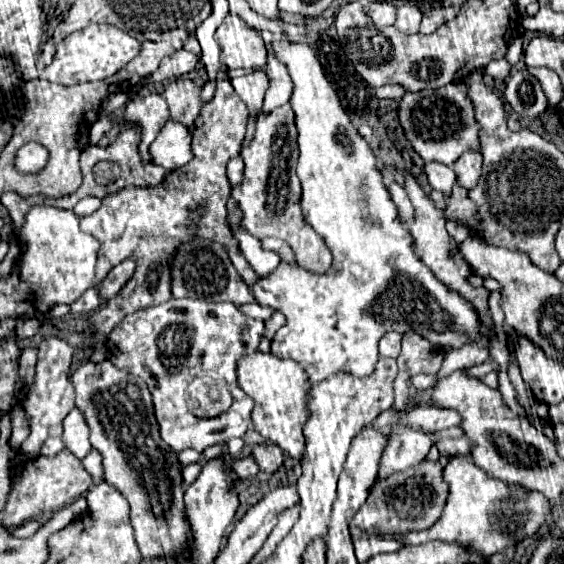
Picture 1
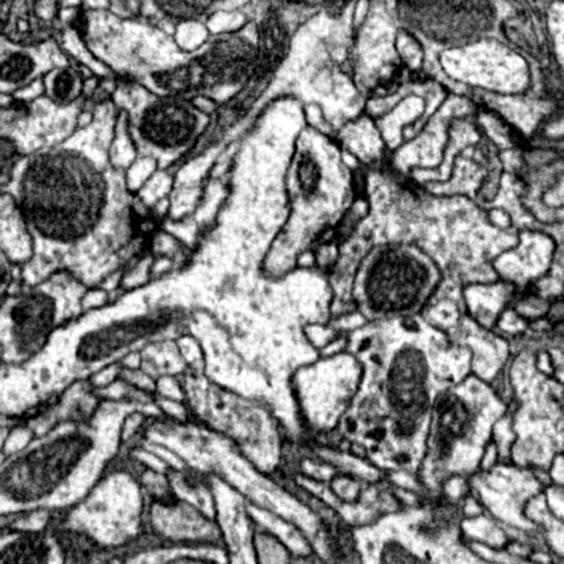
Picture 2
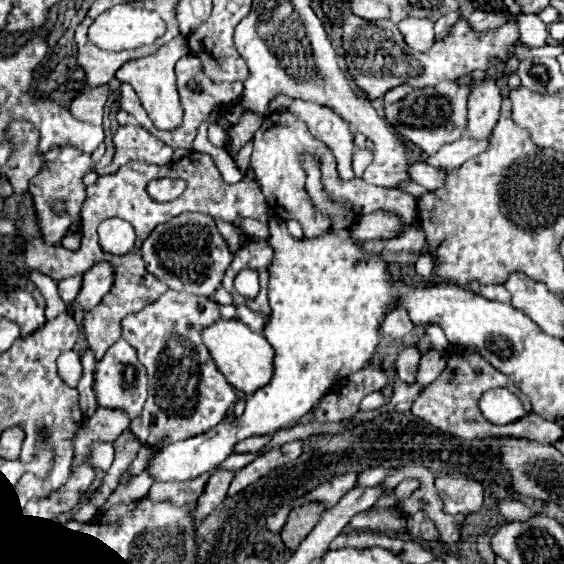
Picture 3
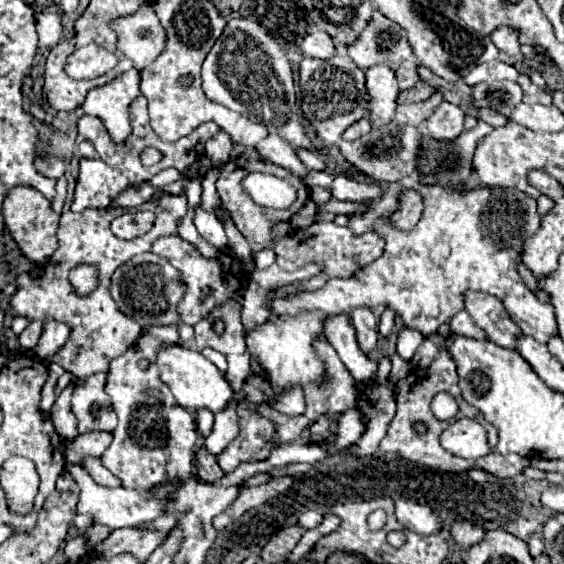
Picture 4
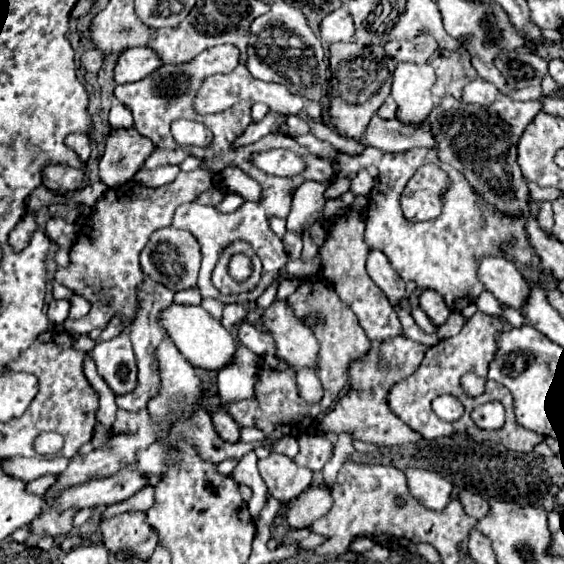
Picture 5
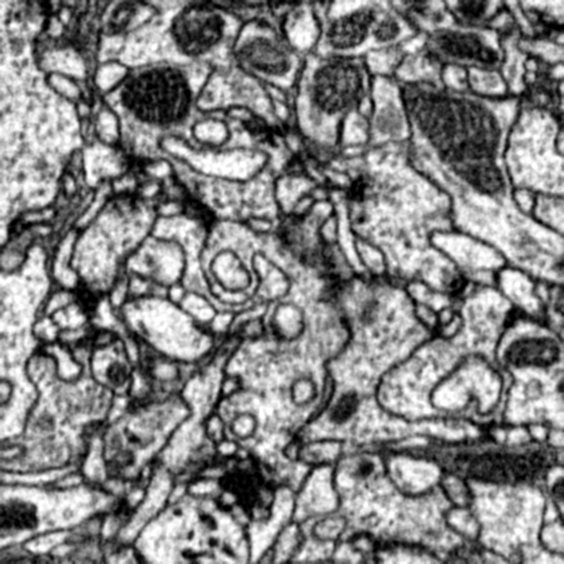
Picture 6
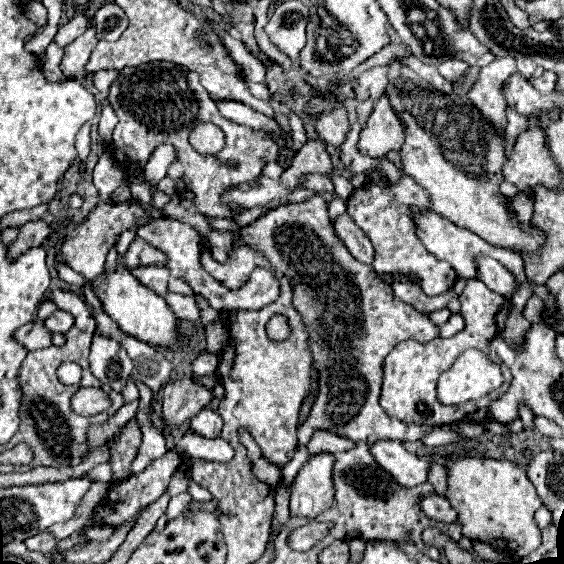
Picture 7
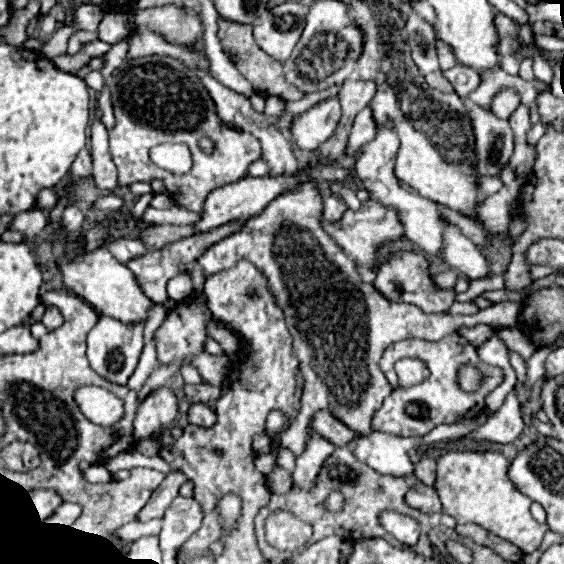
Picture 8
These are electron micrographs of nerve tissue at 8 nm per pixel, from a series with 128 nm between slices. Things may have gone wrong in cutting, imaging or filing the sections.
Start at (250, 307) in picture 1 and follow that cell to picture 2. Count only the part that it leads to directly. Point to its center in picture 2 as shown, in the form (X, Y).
(354, 321)

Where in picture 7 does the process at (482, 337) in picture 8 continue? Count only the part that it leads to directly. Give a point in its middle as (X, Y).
(453, 327)

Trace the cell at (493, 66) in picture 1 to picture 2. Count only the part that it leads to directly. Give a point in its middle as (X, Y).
(42, 123)

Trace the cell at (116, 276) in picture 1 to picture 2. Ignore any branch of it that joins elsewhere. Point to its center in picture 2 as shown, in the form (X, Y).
(483, 303)

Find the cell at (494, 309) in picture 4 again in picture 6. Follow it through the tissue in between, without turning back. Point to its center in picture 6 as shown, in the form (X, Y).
(478, 263)

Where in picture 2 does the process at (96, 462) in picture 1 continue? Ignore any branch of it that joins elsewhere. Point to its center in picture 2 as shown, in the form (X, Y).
(489, 458)

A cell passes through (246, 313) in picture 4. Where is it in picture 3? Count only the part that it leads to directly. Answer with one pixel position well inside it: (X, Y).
(378, 225)

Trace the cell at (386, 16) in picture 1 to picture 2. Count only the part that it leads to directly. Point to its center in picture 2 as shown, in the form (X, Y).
(229, 22)

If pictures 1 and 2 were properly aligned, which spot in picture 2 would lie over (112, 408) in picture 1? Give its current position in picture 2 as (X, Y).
(468, 423)

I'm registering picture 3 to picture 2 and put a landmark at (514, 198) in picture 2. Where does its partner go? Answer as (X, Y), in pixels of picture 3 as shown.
(85, 162)

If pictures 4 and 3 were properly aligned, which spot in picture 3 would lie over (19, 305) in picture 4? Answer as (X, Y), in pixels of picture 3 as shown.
(50, 264)

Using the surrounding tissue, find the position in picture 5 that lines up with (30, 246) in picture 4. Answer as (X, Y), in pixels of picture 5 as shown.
(63, 215)

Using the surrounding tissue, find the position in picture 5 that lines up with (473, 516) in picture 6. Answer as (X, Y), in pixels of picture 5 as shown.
(471, 523)

